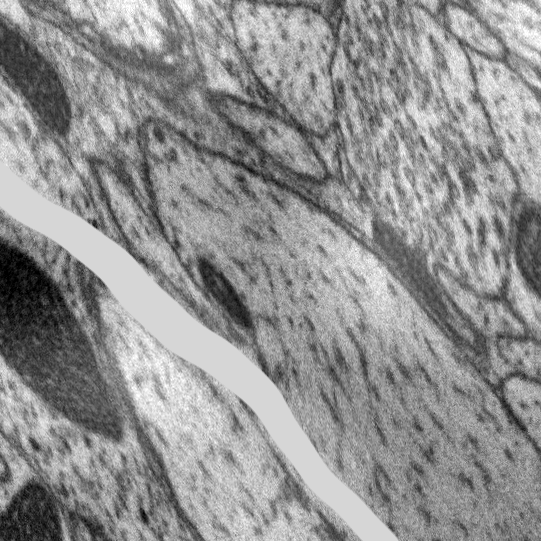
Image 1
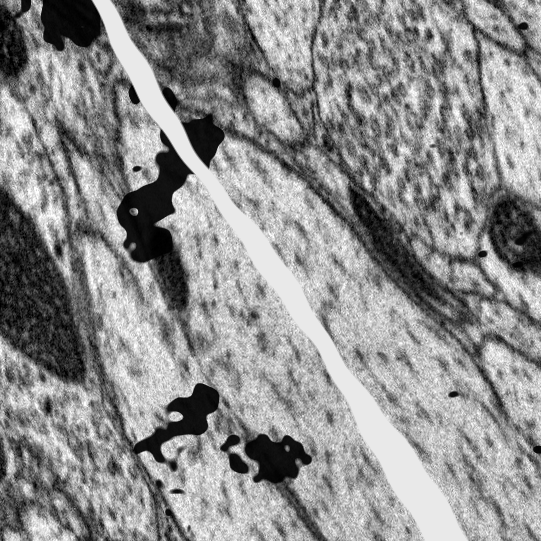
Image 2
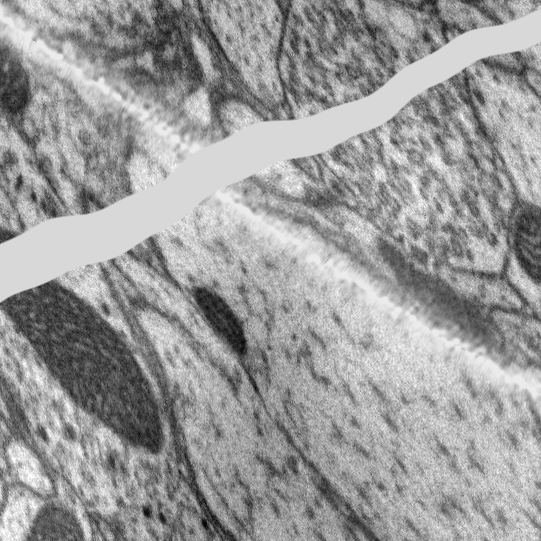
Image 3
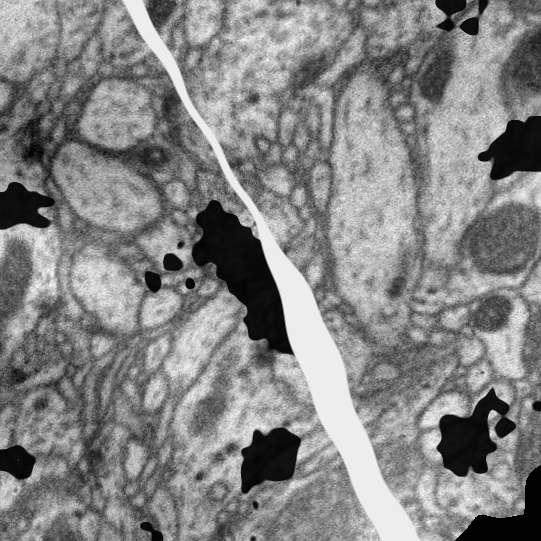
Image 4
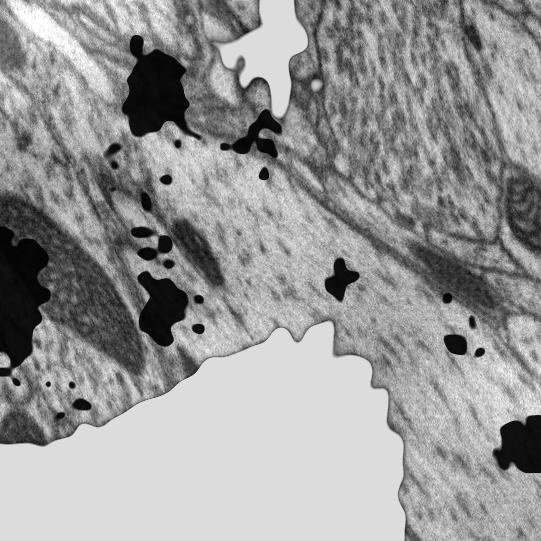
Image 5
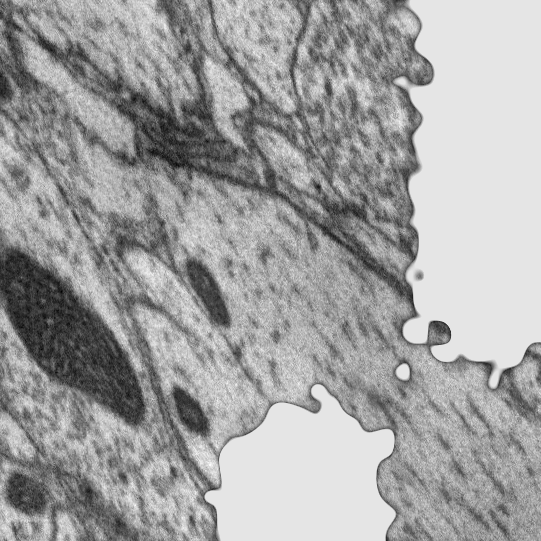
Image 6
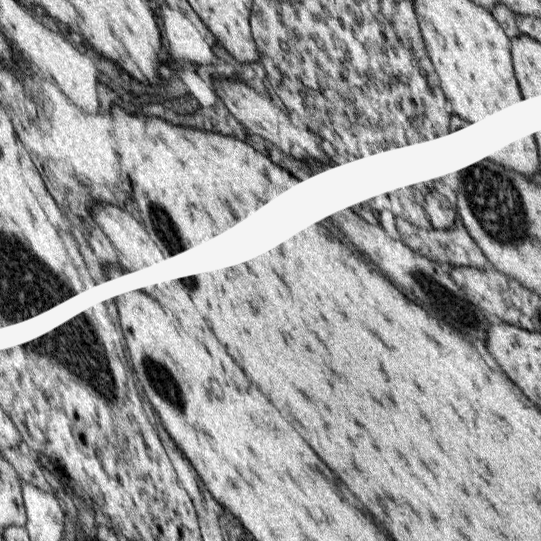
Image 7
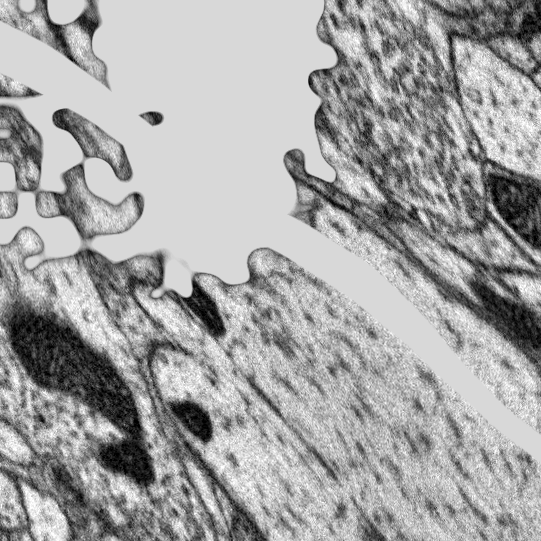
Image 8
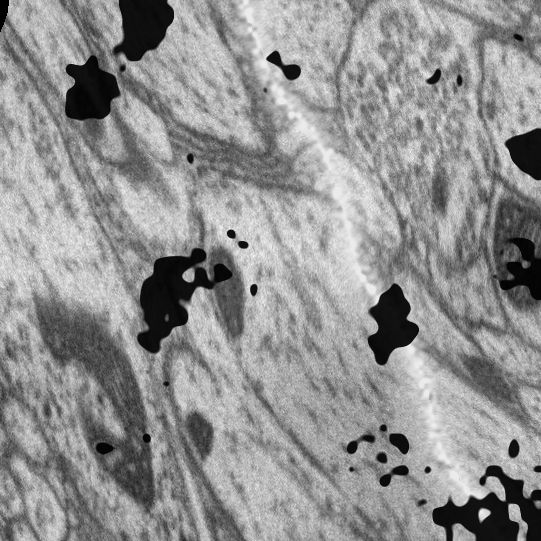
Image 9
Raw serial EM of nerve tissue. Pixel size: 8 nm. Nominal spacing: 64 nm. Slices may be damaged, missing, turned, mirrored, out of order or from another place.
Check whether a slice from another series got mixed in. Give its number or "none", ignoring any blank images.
4

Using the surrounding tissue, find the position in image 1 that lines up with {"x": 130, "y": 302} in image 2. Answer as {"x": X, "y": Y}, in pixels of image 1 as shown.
{"x": 163, "y": 356}

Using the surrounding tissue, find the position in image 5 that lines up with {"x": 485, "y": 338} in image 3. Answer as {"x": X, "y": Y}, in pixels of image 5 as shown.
{"x": 480, "y": 296}

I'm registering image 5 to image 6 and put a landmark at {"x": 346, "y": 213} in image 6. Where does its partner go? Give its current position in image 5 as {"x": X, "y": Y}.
{"x": 340, "y": 183}

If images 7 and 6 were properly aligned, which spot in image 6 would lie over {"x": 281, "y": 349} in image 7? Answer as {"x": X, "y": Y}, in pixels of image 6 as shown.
{"x": 307, "y": 375}

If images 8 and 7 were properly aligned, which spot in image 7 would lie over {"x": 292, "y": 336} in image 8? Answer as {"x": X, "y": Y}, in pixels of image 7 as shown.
{"x": 274, "y": 307}

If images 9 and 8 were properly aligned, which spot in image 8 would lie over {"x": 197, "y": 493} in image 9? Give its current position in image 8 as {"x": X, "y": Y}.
{"x": 198, "y": 468}

